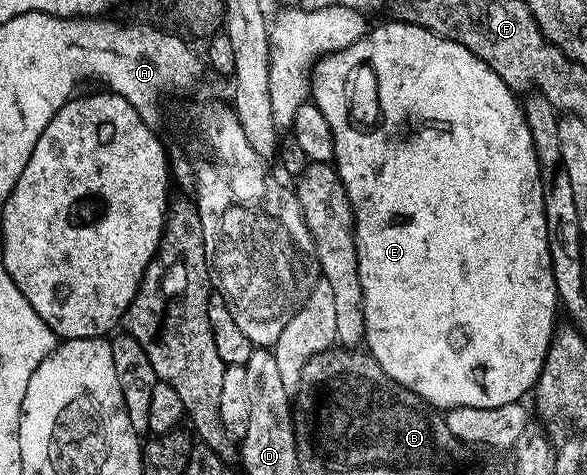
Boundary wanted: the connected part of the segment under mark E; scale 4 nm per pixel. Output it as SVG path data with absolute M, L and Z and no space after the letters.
M391 22L392 24L380 24L367 33L365 39L354 42L337 52L330 52L317 62L312 70L310 81L310 96L316 104L318 110L328 119L333 134L334 146L334 167L336 173L342 178L346 186L346 194L350 198L352 213L356 219L356 249L358 250L358 278L362 278L362 294L364 295L364 313L366 314L366 330L364 339L366 348L370 355L402 386L409 388L414 394L421 396L429 406L437 410L447 410L450 408L493 408L494 406L506 406L523 401L524 395L531 393L536 386L536 380L540 377L542 366L546 362L548 348L552 344L552 338L557 331L556 312L558 316L558 297L554 286L554 270L552 269L552 259L550 258L550 246L548 245L548 231L546 230L546 216L544 215L544 203L542 202L542 178L538 170L538 158L534 154L534 146L531 144L530 126L526 126L526 118L521 101L517 93L486 66L466 46L458 42L450 42L430 30L426 30L417 24L405 24L403 22Z

